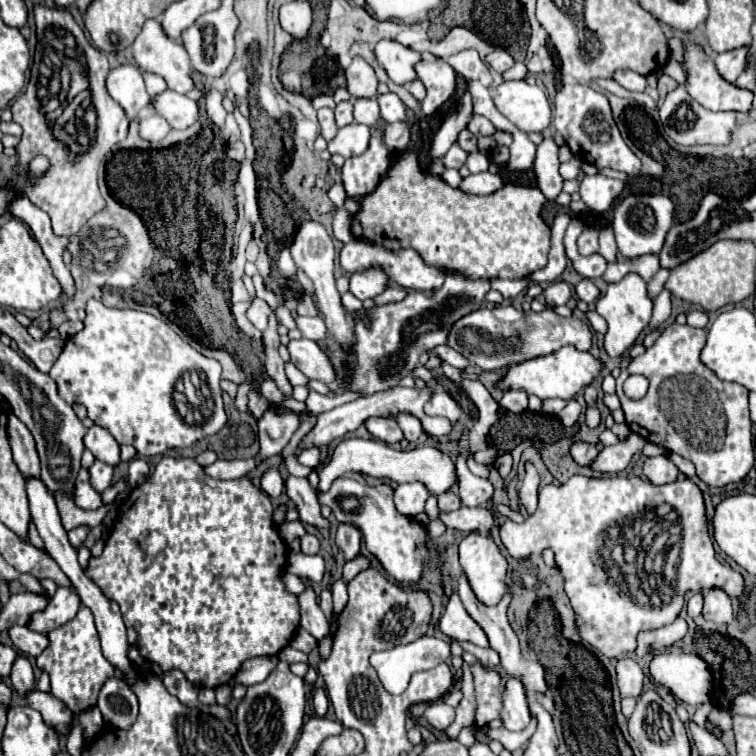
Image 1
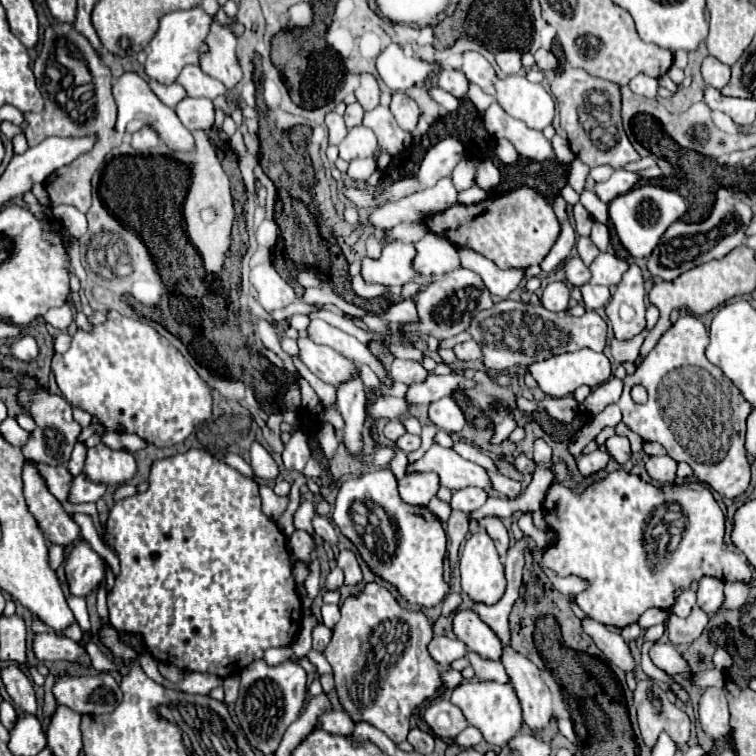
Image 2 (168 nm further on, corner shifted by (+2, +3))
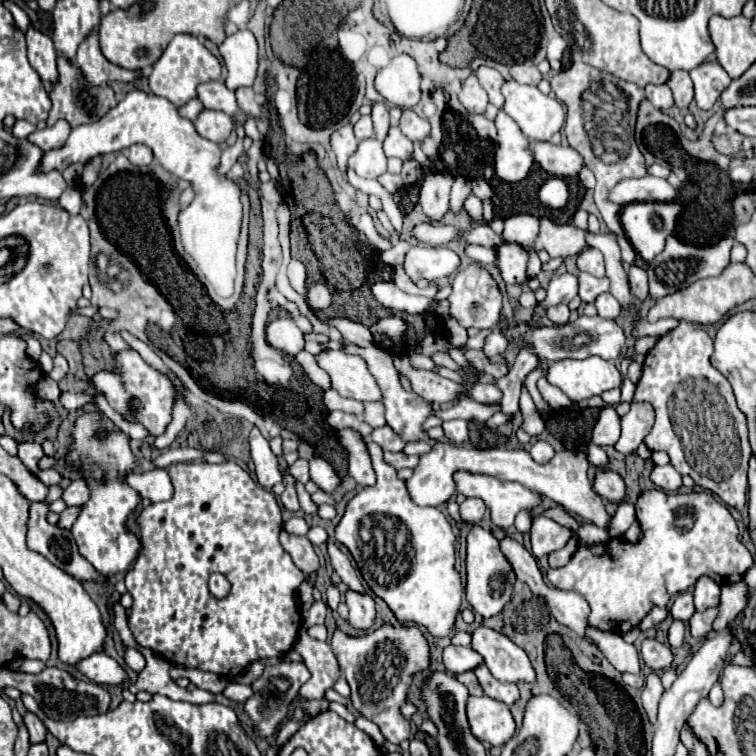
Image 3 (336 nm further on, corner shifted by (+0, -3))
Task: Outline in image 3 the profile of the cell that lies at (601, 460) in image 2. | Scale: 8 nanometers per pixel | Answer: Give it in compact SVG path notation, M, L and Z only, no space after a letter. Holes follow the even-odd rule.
M598 470L596 480L594 480L594 490L608 502L620 504L626 496L626 486L624 480L612 472L612 470Z

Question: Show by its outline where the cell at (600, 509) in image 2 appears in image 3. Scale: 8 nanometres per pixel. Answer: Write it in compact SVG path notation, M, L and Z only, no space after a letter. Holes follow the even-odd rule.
M662 490L642 492L642 496L636 502L636 516L644 532L638 544L630 544L626 540L618 544L618 540L610 540L606 544L580 546L564 568L548 570L548 580L552 586L564 590L576 590L586 598L586 602L590 604L588 624L598 630L624 634L634 626L638 626L640 620L652 610L652 606L664 608L672 594L686 592L696 584L700 576L710 576L712 580L716 580L716 584L726 586L740 582L744 572L754 564L752 554L738 540L736 520L728 512L728 508L724 504L718 504L718 500L710 492L690 492L690 494L666 494ZM682 508L686 516L690 514L692 528L676 528L676 520Z

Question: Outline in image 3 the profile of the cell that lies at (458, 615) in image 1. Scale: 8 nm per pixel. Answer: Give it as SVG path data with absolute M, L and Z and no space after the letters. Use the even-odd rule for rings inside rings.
M478 628L472 634L472 648L484 656L484 662L496 680L514 684L536 682L536 670L532 668L530 658L504 634L490 628Z

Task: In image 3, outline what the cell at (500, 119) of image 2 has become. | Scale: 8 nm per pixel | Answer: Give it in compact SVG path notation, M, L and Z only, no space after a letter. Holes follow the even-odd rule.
M534 142L532 144L536 162L552 176L578 176L584 166L582 156L570 146L556 146L550 142Z

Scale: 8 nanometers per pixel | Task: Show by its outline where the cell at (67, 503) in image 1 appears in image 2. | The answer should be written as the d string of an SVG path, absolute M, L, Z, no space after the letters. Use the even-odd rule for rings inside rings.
M32 460L24 462L22 480L26 504L34 514L46 540L70 546L78 538L80 526L74 522L72 514L66 512L62 504L50 494L50 490L46 490L46 482L42 482L42 474L38 474L38 468Z

